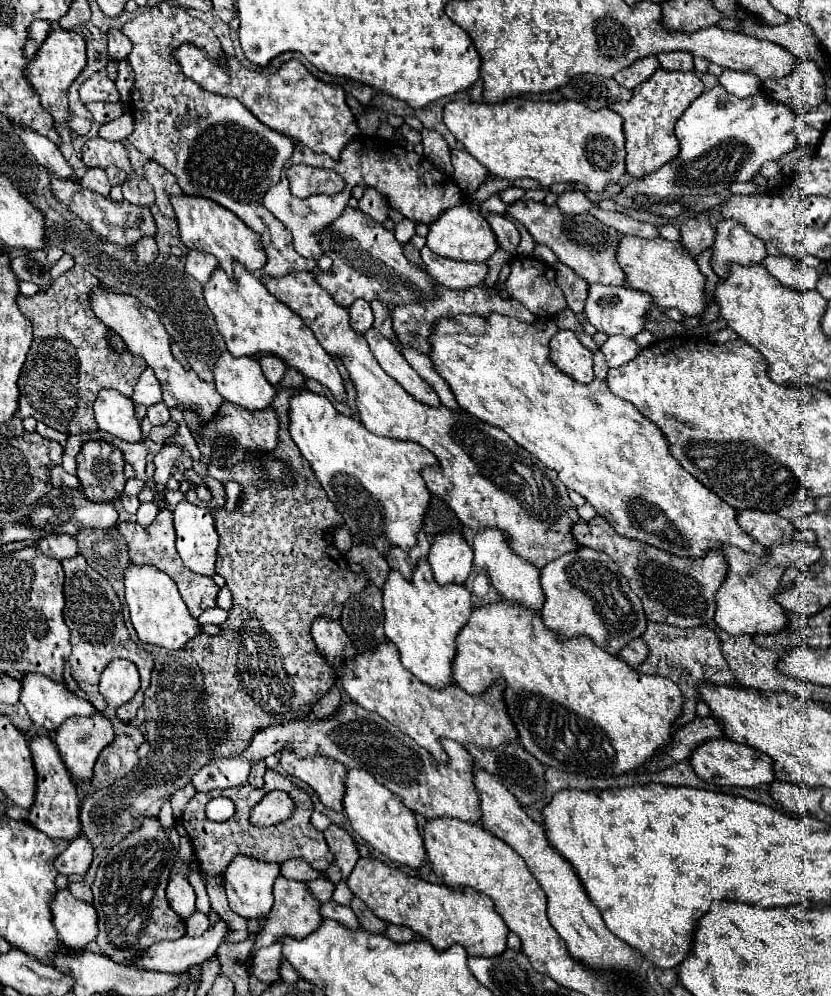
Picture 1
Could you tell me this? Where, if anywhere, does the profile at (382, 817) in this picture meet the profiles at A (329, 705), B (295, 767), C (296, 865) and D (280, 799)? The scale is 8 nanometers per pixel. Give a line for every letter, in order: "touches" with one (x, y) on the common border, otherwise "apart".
A: apart
B: touches (345, 789)
C: apart
D: apart

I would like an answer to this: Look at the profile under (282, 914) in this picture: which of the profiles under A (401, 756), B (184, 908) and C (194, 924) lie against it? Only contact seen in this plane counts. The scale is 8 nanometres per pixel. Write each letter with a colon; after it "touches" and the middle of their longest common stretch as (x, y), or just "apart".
A: apart
B: apart
C: apart

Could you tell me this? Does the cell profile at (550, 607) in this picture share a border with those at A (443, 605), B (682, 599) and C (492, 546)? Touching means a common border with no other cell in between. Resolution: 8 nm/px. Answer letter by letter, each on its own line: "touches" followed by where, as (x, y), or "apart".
A: apart
B: touches (622, 574)
C: touches (542, 590)

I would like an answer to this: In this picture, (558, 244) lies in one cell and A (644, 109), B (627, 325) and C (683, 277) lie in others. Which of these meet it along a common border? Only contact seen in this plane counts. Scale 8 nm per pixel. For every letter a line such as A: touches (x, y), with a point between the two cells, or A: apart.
A: apart
B: touches (608, 284)
C: touches (618, 262)

